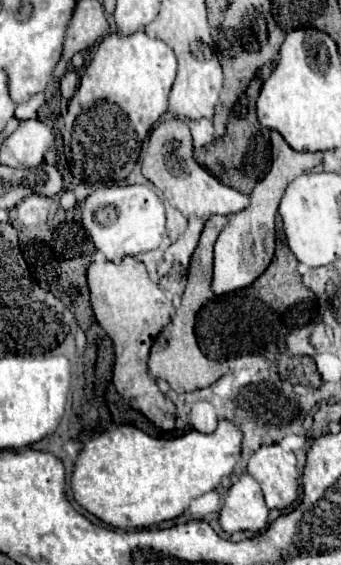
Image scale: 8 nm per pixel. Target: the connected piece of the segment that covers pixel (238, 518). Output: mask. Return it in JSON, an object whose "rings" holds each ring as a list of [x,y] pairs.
{"rings":[[[246,473],[228,491],[222,511],[220,525],[230,535],[236,531],[264,531],[268,527],[268,507],[260,485]]]}

